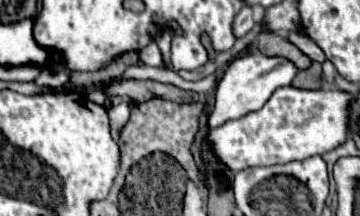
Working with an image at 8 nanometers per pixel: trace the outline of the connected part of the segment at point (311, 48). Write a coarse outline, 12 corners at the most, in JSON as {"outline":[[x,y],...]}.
{"outline":[[289,31],[295,43],[309,59],[325,61],[325,53],[315,41],[299,31]]}

